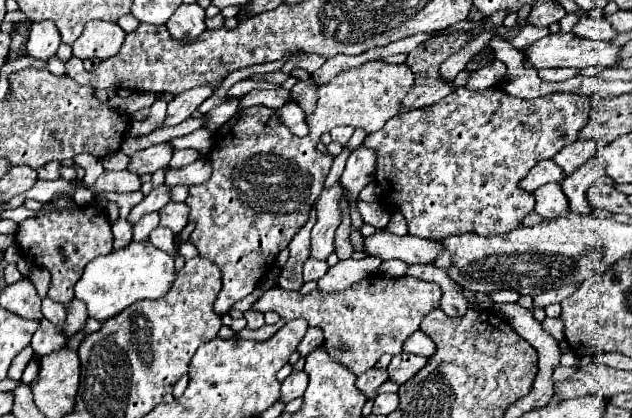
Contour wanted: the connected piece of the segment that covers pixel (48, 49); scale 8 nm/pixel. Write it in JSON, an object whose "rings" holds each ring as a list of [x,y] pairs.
{"rings":[[[44,20],[30,26],[30,38],[26,42],[26,52],[38,60],[50,60],[60,46],[60,34],[54,22]]]}

